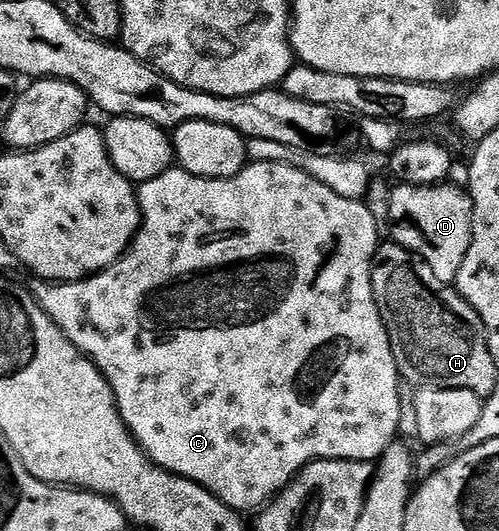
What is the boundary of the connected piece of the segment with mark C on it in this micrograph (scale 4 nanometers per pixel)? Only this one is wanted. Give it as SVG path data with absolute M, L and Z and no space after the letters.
M252 161L245 165L244 170L233 177L199 177L190 175L179 167L167 169L158 179L150 179L139 186L138 196L140 199L140 229L132 244L128 246L128 252L120 260L112 264L108 269L103 269L100 273L94 273L83 281L66 281L63 283L53 283L43 279L37 280L31 286L31 291L36 297L37 303L44 308L46 315L78 347L84 356L89 357L93 363L102 371L102 375L110 383L114 391L114 399L126 427L132 432L132 437L140 444L144 454L152 460L155 465L160 465L166 471L170 471L179 477L190 479L198 483L206 491L210 491L219 501L226 503L226 507L236 510L241 515L248 515L248 512L259 511L268 504L272 498L278 496L280 492L295 479L300 470L307 467L312 461L371 461L379 462L380 456L390 448L397 440L399 431L399 385L402 382L399 371L396 369L396 360L390 347L388 332L384 326L382 315L378 311L378 303L374 299L372 290L372 260L376 254L376 246L381 244L381 226L378 224L375 215L368 210L364 201L346 199L346 195L338 195L338 191L330 191L318 179L306 175L293 165L286 163L274 163L273 161Z

